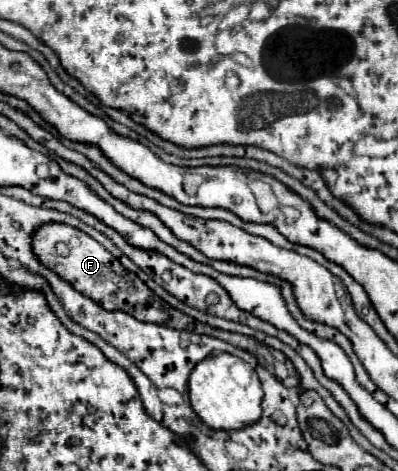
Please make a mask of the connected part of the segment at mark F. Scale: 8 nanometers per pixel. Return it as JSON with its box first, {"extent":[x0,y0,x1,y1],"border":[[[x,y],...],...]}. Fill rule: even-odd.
{"extent":[34,223,164,323],"border":[[[48,223],[48,225],[40,227],[34,235],[34,253],[44,265],[48,265],[64,281],[68,281],[76,291],[84,293],[86,297],[96,301],[100,307],[104,307],[108,311],[118,309],[118,311],[130,313],[132,317],[136,317],[140,321],[164,323],[164,313],[162,313],[160,305],[156,305],[158,299],[146,287],[146,283],[136,273],[124,269],[122,263],[110,251],[106,251],[98,241],[94,241],[84,231],[64,225],[64,223]],[[58,243],[64,243],[70,249],[68,255],[60,255],[56,251]]]}

